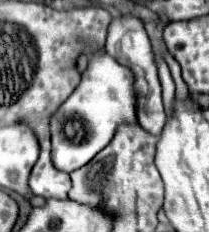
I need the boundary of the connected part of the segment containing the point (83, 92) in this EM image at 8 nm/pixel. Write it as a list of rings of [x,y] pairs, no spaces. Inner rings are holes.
[[[109,55],[95,57],[95,59],[91,57],[89,67],[85,69],[81,77],[79,87],[51,115],[49,125],[51,125],[51,141],[53,141],[53,149],[51,149],[53,165],[65,173],[71,173],[77,167],[87,165],[103,147],[107,147],[107,143],[115,137],[117,129],[123,123],[125,125],[137,123],[135,109],[137,109],[137,97],[135,97],[133,71],[117,63]],[[69,117],[75,119],[75,143],[71,143],[63,133],[63,127]]]

